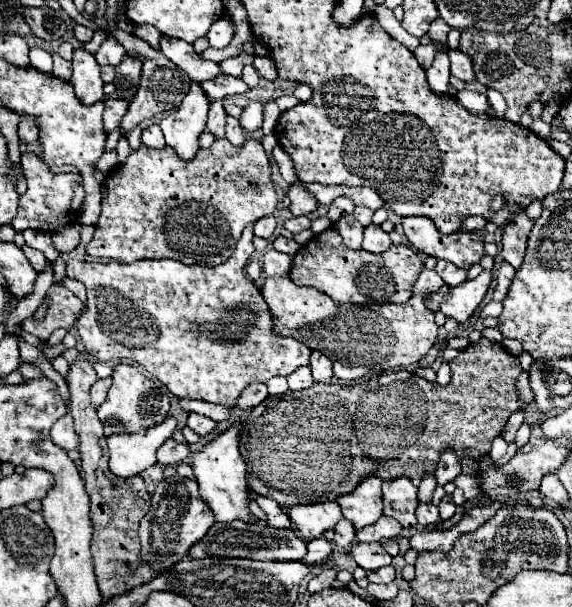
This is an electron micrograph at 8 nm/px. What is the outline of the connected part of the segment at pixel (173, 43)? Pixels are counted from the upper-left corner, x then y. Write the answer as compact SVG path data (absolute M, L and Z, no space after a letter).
M161 37L161 53L167 59L171 59L175 65L179 65L197 83L201 83L205 79L215 79L217 75L223 73L217 63L199 57L193 51L193 47L181 39Z

